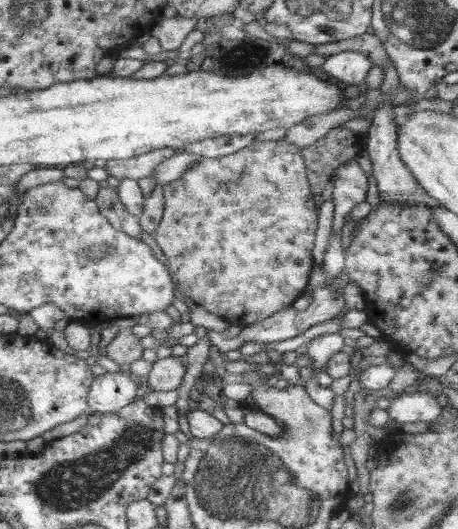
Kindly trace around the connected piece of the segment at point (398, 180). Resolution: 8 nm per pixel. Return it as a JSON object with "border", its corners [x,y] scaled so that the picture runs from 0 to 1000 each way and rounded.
{"border":[[[854,115],[834,129],[834,136],[841,146],[832,163],[823,168],[830,168],[830,172],[838,176],[838,187],[821,204],[821,210],[814,212],[810,238],[799,250],[801,267],[797,267],[795,282],[810,306],[810,323],[819,336],[823,361],[828,361],[828,376],[830,380],[836,380],[836,384],[849,384],[849,388],[876,388],[876,384],[910,388],[910,384],[924,384],[934,391],[961,391],[963,388],[959,388],[950,376],[937,372],[928,365],[928,359],[924,359],[924,355],[906,342],[897,325],[884,318],[882,310],[871,302],[865,282],[865,233],[869,227],[860,227],[852,216],[852,206],[860,200],[852,195],[852,185],[847,183],[847,172],[869,157],[869,147]]]}

